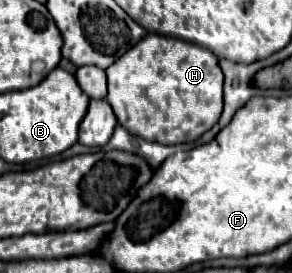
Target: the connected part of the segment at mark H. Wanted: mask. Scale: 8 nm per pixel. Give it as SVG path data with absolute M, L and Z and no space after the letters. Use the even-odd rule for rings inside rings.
M148 34L126 54L122 54L122 58L118 58L110 68L106 68L106 74L108 74L106 100L110 102L118 118L118 124L126 126L130 134L136 134L144 140L160 144L178 144L196 140L200 134L210 130L222 114L224 76L218 66L218 58L198 44L160 34Z

